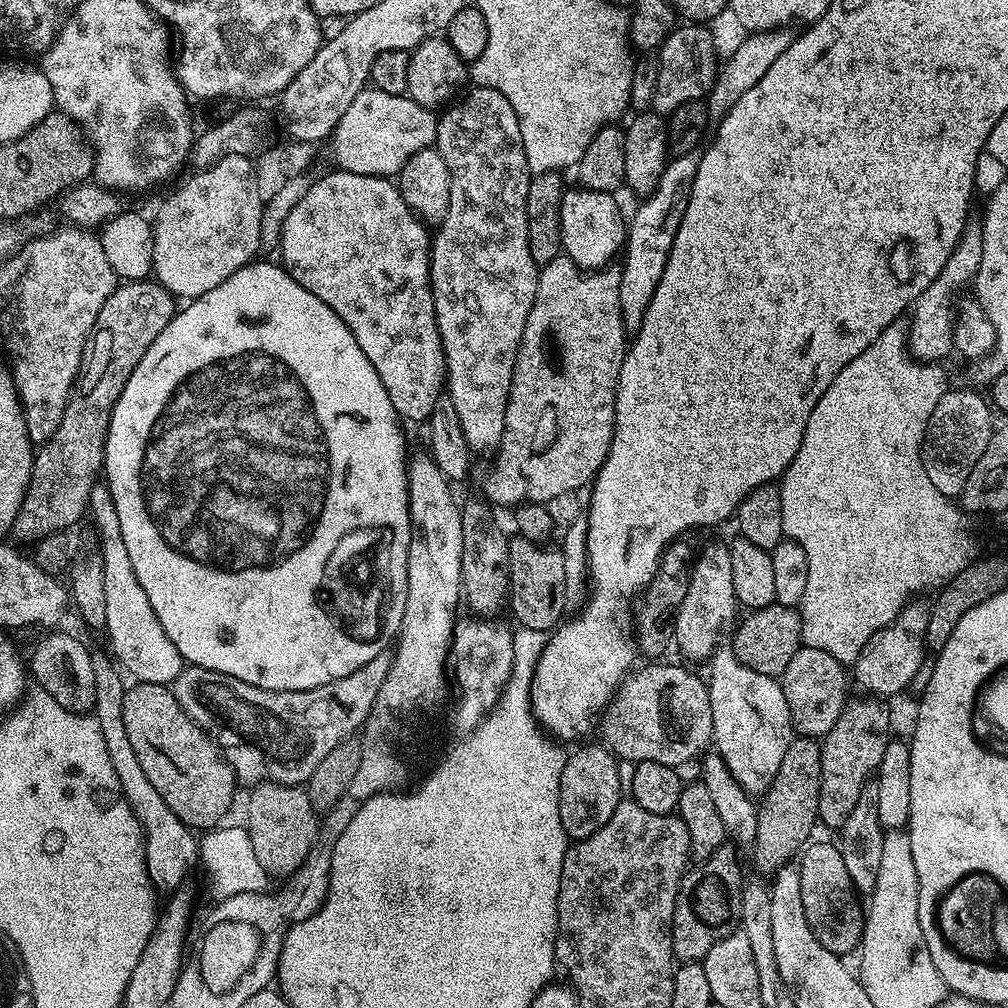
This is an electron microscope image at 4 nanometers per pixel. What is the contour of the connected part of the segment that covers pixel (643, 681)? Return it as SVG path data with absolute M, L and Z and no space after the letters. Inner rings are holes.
M648 662L645 668L637 667L625 676L612 697L611 704L604 709L598 728L604 731L603 743L613 756L635 762L662 762L666 766L679 769L680 764L690 763L695 756L703 757L713 743L710 694L707 683L701 677L699 680L690 669L683 668L688 666L683 663L660 663L664 662Z

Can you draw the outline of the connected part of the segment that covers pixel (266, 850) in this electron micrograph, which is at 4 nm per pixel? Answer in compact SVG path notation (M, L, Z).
M265 782L255 785L248 796L248 824L254 855L269 877L287 878L304 865L308 851L321 835L316 807L303 787Z

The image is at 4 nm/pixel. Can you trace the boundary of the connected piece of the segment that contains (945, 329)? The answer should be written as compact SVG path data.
M965 223L964 232L954 246L950 258L946 258L946 266L942 266L942 274L930 282L930 286L916 300L910 312L908 325L908 351L914 360L926 364L944 362L948 355L953 355L952 335L956 324L956 309L964 287L971 285L982 261L983 230L979 223Z

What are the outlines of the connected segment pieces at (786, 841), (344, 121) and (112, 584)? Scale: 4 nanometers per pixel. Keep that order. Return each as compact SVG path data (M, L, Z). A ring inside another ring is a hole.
M797 735L790 750L786 750L782 766L778 766L778 774L774 774L774 782L763 793L756 810L758 830L754 851L756 864L762 871L775 874L809 843L812 827L818 824L821 774L819 743L813 737Z
M371 86L365 88L350 102L350 110L342 114L338 126L332 131L330 145L332 144L332 160L337 169L350 174L366 174L367 176L382 176L385 178L399 177L404 164L418 150L433 147L436 142L436 122L438 116L435 111L426 106L420 106L407 94L386 94L382 90Z
M97 482L91 488L88 499L90 520L98 532L96 544L100 550L100 561L105 575L106 628L110 642L111 655L119 667L137 683L167 684L176 680L186 662L181 658L174 642L167 637L157 614L142 589L134 573L130 554L126 554L126 542L122 539L121 526L118 523L118 512L114 507L113 496L107 483Z

